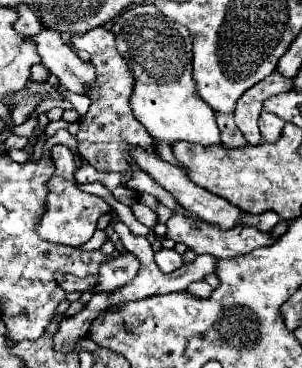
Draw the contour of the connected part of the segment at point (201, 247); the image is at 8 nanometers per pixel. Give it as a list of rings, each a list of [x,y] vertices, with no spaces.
[[[175,210],[167,222],[167,238],[171,238],[173,242],[183,242],[185,246],[189,246],[195,254],[211,254],[215,258],[233,258],[233,256],[241,256],[241,254],[249,254],[253,248],[261,248],[261,246],[269,246],[275,240],[271,238],[271,234],[259,234],[257,228],[245,228],[245,226],[235,226],[231,230],[221,230],[213,224],[207,224],[203,220],[199,220],[197,224],[197,216],[189,214],[187,210]]]

